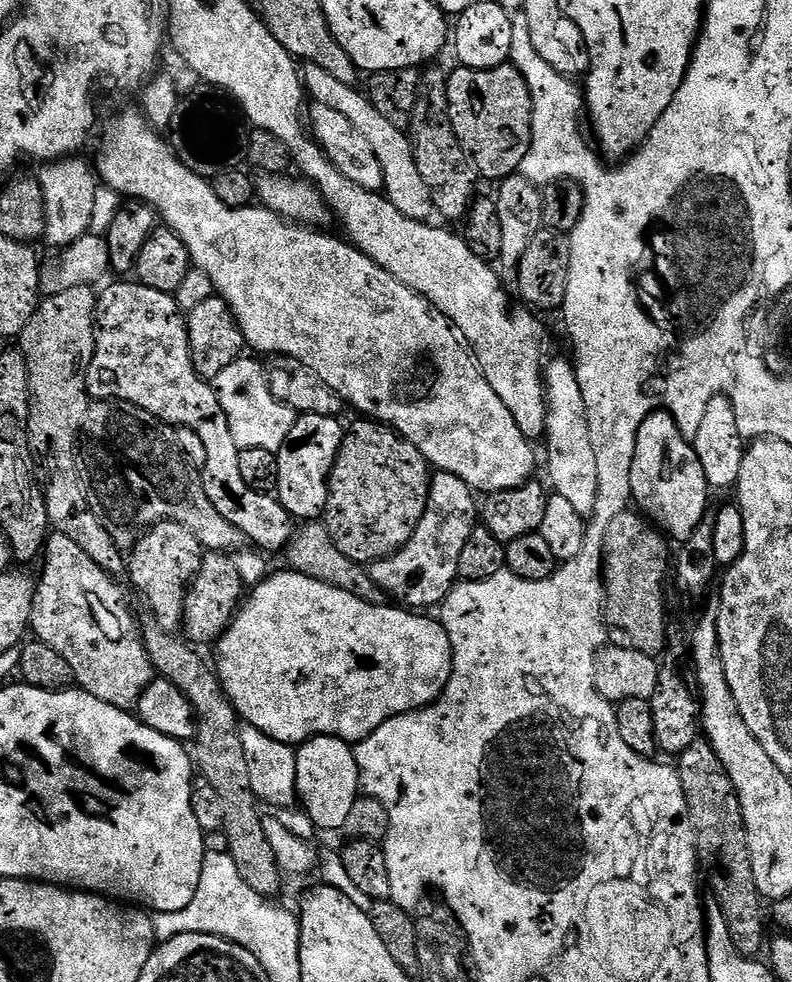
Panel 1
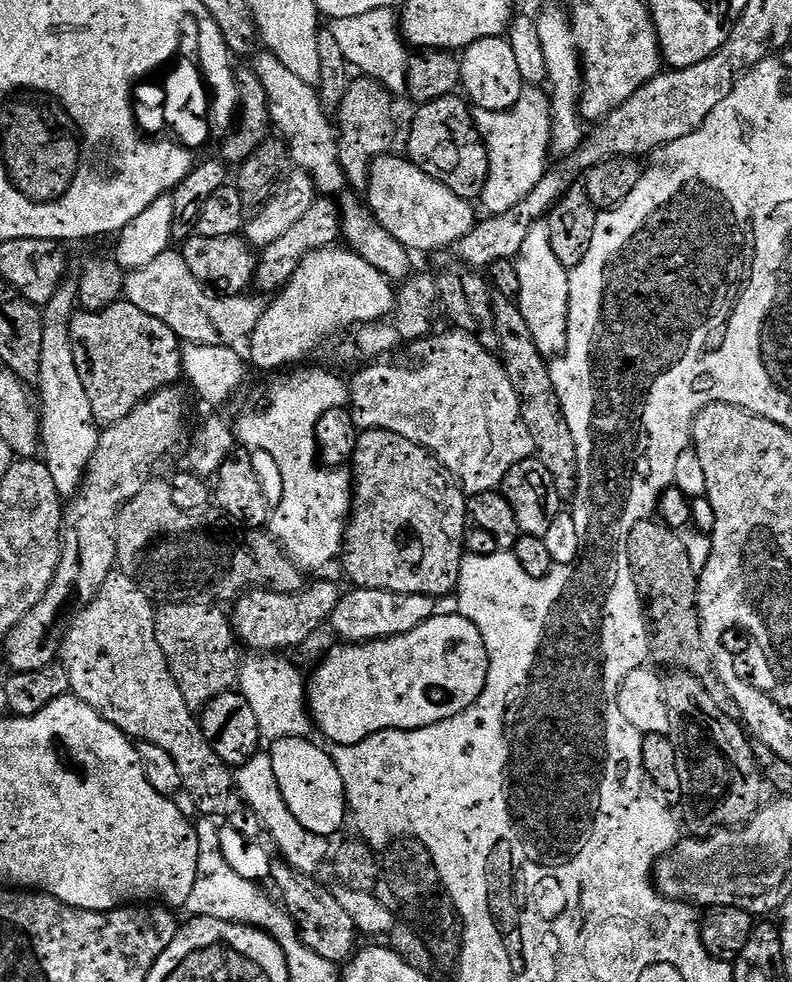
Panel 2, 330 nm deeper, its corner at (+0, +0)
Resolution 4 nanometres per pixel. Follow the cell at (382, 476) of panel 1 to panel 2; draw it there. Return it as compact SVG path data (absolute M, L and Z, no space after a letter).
M369 428L361 431L356 438L356 453L350 461L350 472L354 477L354 491L352 494L352 511L349 515L344 533L344 572L353 581L357 588L369 588L370 590L386 590L394 594L422 594L433 598L440 596L451 597L458 586L460 577L460 563L464 561L466 549L464 547L464 527L468 517L468 501L466 492L457 484L456 477L447 472L438 457L433 456L428 449L410 442L410 438L402 438L402 434L394 434L390 430L378 430Z

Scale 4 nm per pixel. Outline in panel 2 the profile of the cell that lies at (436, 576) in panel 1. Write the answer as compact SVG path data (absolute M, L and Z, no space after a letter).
M353 587L352 592L345 591L338 606L334 606L330 628L340 635L344 642L363 642L366 640L384 640L388 636L404 636L410 630L422 626L432 616L437 615L437 601L422 594L394 594L386 590L370 590Z

